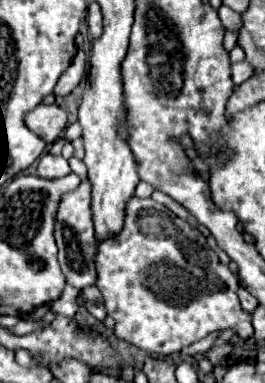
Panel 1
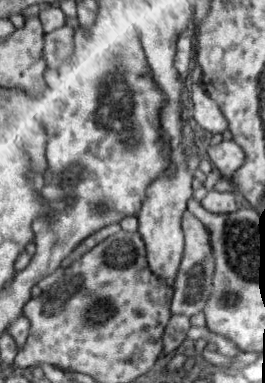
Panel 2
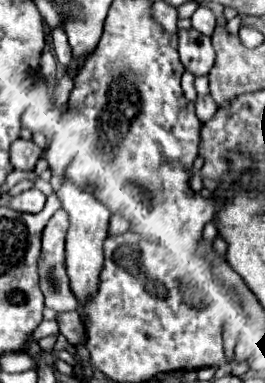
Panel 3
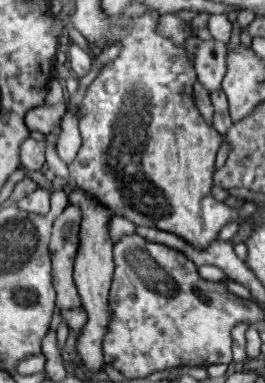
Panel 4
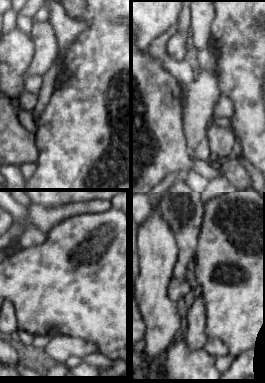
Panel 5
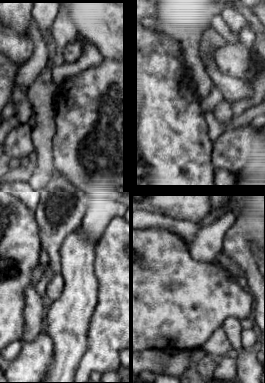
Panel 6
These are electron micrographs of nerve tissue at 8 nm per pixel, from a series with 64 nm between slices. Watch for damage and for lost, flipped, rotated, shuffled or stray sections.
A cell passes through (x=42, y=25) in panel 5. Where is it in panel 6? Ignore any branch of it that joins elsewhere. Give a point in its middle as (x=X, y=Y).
(x=234, y=89)

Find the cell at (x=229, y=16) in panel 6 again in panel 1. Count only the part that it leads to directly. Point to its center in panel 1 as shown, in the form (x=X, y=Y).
(x=234, y=0)

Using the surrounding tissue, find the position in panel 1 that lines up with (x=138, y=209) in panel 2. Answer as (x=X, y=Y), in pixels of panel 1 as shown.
(x=133, y=179)

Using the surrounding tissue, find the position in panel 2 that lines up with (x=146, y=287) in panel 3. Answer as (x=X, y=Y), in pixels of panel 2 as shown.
(x=102, y=289)

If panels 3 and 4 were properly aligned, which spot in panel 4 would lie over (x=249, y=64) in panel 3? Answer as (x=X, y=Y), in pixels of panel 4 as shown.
(x=264, y=69)

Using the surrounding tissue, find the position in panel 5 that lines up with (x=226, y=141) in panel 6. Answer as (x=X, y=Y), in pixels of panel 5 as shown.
(x=23, y=135)

